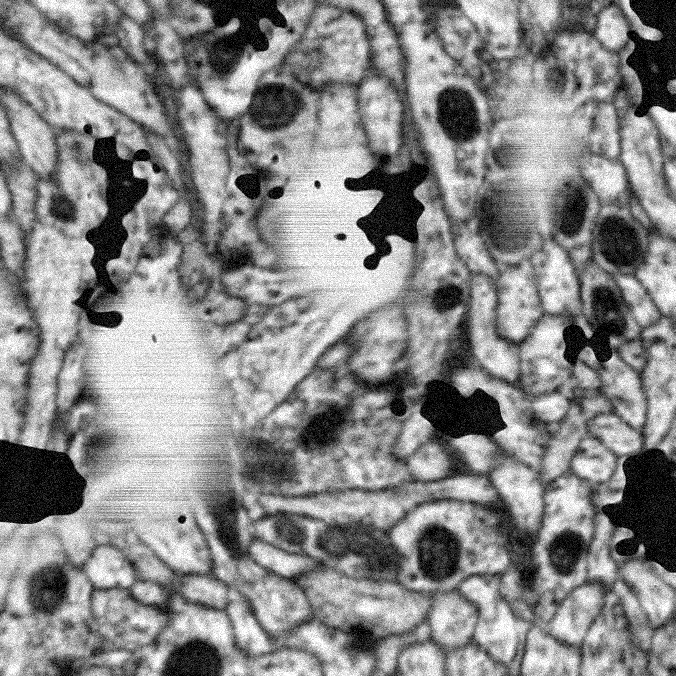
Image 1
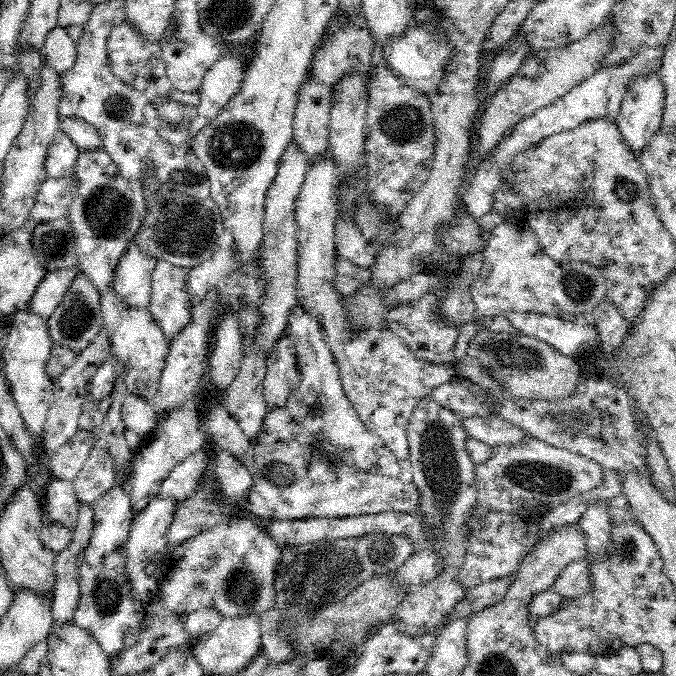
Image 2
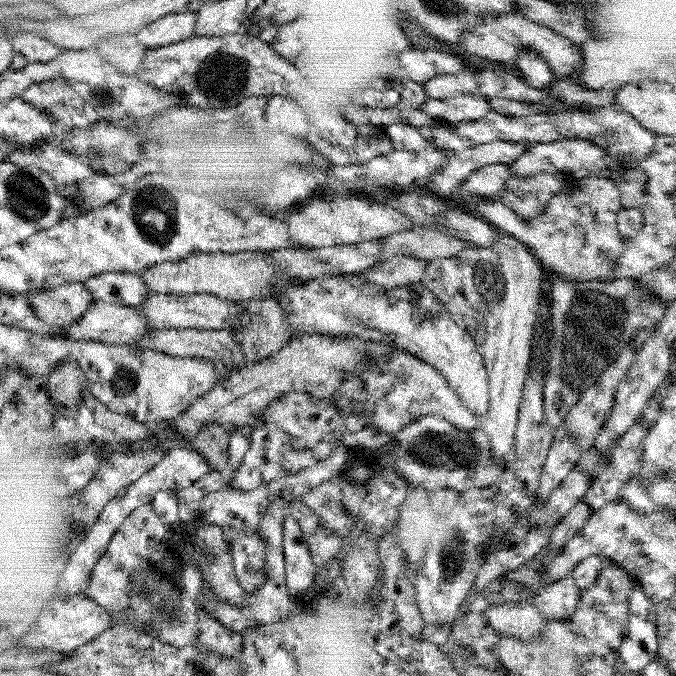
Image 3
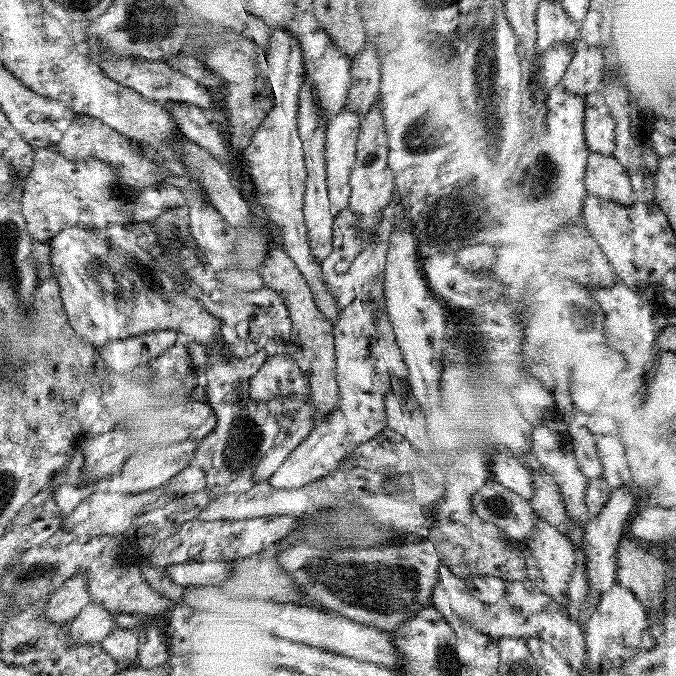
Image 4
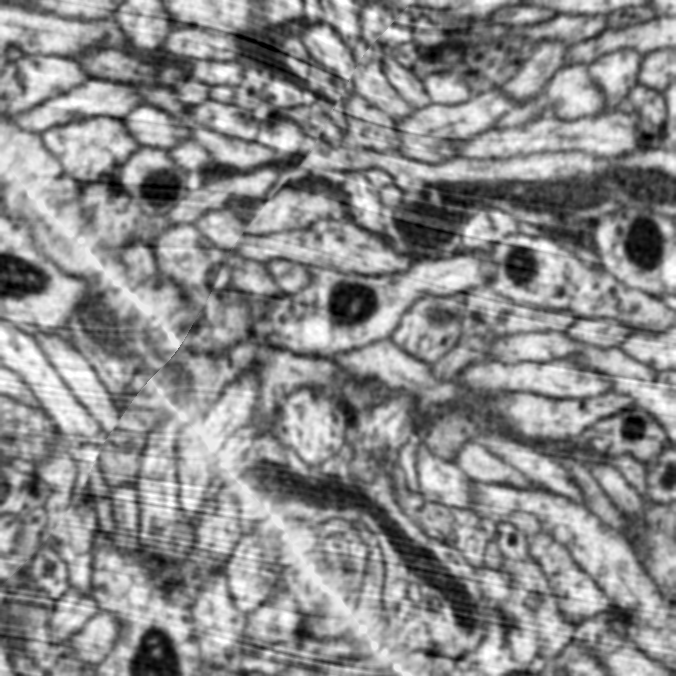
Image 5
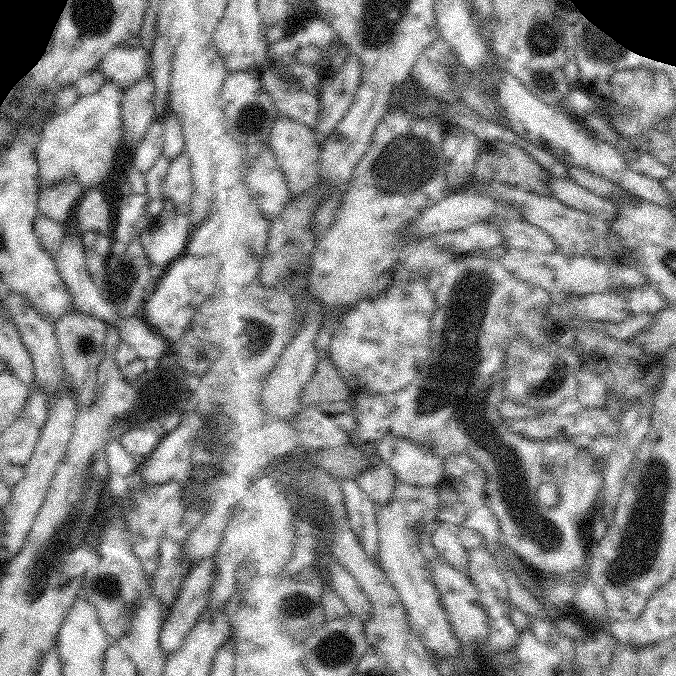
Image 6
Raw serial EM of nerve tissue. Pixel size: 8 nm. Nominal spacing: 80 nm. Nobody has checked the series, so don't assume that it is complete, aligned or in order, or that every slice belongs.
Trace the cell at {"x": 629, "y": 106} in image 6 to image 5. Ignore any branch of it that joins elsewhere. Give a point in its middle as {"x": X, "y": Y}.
{"x": 3, "y": 535}

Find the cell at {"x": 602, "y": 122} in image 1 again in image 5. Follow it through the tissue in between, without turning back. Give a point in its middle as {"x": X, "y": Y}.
{"x": 456, "y": 85}

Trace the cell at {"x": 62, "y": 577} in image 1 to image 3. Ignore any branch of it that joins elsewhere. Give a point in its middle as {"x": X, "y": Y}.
{"x": 575, "y": 658}

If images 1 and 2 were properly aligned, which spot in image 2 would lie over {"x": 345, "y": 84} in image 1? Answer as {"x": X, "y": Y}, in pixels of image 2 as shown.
{"x": 341, "y": 114}

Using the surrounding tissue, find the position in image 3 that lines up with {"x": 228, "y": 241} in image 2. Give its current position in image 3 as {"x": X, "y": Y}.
{"x": 244, "y": 216}

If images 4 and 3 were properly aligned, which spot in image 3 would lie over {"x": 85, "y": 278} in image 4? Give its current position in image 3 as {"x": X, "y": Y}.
{"x": 237, "y": 596}

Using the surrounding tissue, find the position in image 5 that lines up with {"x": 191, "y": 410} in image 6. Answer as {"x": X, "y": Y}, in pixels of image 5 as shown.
{"x": 429, "y": 269}

